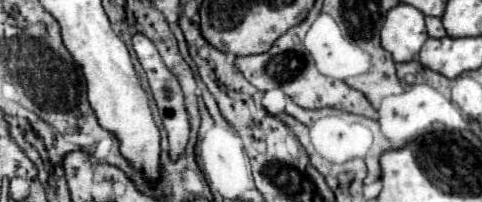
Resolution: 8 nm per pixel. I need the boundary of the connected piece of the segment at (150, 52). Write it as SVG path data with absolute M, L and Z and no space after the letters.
M135 34L133 36L133 50L147 74L147 80L149 80L149 88L151 88L151 94L155 98L155 104L159 108L159 114L161 114L161 120L163 120L163 126L167 130L167 136L169 136L169 158L171 160L179 160L185 152L185 146L189 142L189 134L191 134L191 124L189 124L189 114L185 110L185 104L183 104L183 92L181 92L181 86L179 86L179 80L171 74L171 70L163 64L155 44L143 36L143 34Z

